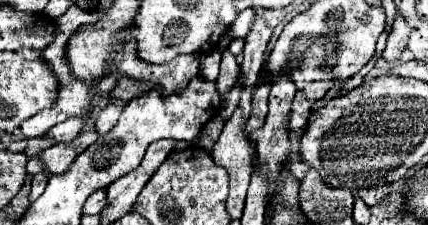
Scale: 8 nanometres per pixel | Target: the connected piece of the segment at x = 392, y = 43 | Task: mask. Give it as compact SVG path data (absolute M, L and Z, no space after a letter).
M395 17L391 33L389 33L389 39L387 39L387 47L383 51L385 61L395 61L401 55L401 51L407 45L409 33L411 33L411 27L407 25L407 21L403 17Z

